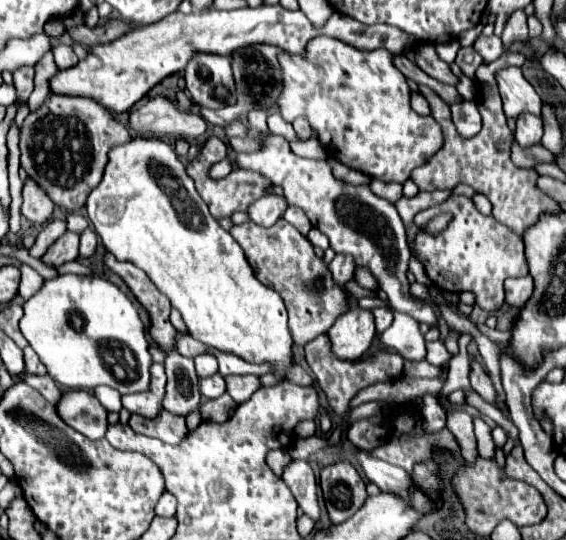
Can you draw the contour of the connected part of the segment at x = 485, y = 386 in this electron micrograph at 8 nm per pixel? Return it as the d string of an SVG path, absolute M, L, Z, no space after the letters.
M472 361L470 363L470 381L472 381L472 387L476 389L476 393L488 401L490 405L496 405L496 389L488 377L488 373L482 369L482 365L478 361Z

